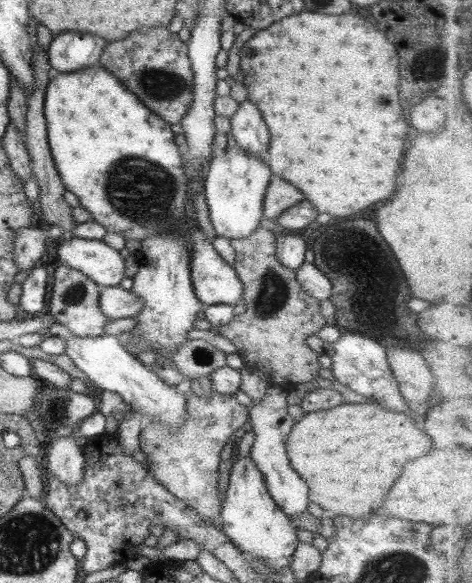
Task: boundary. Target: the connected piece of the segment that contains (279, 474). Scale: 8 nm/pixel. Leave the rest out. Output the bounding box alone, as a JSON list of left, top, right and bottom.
[248,384,310,518]

